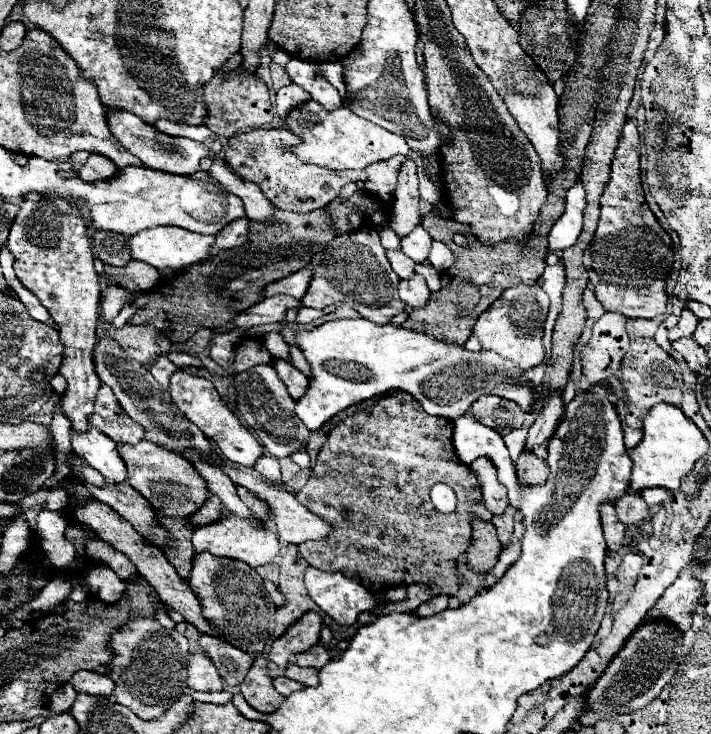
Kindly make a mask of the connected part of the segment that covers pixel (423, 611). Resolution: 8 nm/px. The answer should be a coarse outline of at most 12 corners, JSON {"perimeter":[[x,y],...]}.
{"perimeter":[[448,596],[420,604],[414,614],[428,618],[448,608]]}

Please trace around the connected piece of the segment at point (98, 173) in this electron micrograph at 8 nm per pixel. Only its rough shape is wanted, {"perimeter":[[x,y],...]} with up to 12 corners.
{"perimeter":[[92,154],[80,168],[84,182],[102,182],[116,176],[116,166]]}

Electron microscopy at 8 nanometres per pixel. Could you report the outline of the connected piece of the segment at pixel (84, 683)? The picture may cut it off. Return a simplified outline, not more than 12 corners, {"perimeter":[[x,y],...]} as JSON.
{"perimeter":[[76,672],[78,694],[110,696],[112,680],[96,672]]}

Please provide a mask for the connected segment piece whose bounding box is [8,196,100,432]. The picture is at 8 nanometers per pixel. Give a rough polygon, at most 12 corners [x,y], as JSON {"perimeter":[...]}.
{"perimeter":[[24,200],[8,248],[58,324],[60,410],[90,426],[100,282],[78,204]]}

